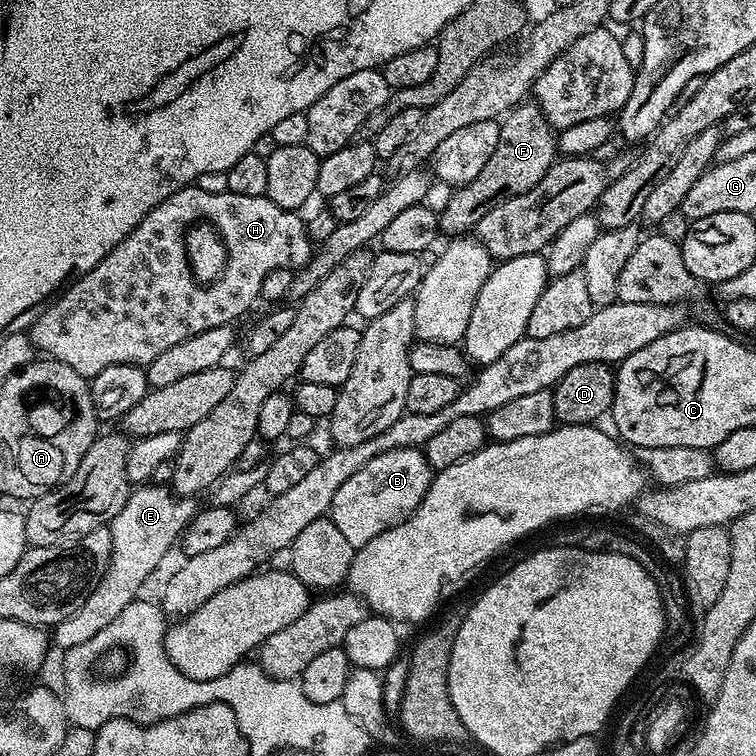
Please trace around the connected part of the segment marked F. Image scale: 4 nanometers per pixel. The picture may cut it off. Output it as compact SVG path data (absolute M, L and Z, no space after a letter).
M536 103L517 104L499 121L499 125L498 146L494 146L490 162L482 166L474 182L466 182L456 188L446 208L438 214L440 231L445 237L459 238L471 233L478 226L478 222L482 222L482 218L486 218L486 214L494 210L494 206L518 194L526 194L526 190L534 190L534 186L542 182L542 178L558 159L557 133Z

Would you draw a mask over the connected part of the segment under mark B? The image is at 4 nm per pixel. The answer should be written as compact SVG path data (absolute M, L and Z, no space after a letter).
M420 448L386 450L378 454L378 458L370 458L370 462L366 462L366 466L358 470L358 474L346 478L346 482L338 486L330 519L352 548L366 546L370 538L386 534L386 530L406 522L406 518L410 518L414 510L418 510L422 498L426 498L433 475L434 470Z

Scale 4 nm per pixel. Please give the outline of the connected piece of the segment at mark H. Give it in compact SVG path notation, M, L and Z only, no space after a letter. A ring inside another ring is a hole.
M195 186L178 190L170 198L166 198L161 204L154 206L154 210L150 210L150 214L146 214L146 218L142 218L142 222L138 227L125 240L118 242L118 246L114 246L114 250L110 250L110 254L106 254L106 258L102 258L102 262L98 262L98 266L94 266L94 270L90 270L84 276L75 277L39 313L41 316L33 322L32 328L30 327L32 342L45 357L61 360L63 364L70 366L70 370L78 370L78 374L82 374L86 378L96 376L102 370L106 370L106 366L118 366L119 364L146 366L150 362L154 362L154 358L158 358L158 354L170 350L170 346L178 346L178 342L186 342L186 338L194 338L194 334L202 334L202 330L214 330L214 326L236 322L236 319L252 303L257 303L260 300L262 278L266 278L266 274L270 274L279 268L295 270L303 267L313 254L314 242L308 237L308 226L305 217L303 215L300 217L300 215L299 211L284 211L282 206L278 206L267 196L247 196L246 194L234 194L229 191L222 194L206 194L206 190ZM192 268L196 272L208 272L211 268L216 272L220 272L224 268L224 273L217 280L210 281L209 284L199 284L196 281L195 274L192 273Z

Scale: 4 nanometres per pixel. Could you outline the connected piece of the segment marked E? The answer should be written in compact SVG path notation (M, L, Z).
M155 482L129 491L126 506L122 506L122 510L118 510L118 514L110 525L112 553L106 574L100 579L98 586L94 586L94 594L90 594L90 598L86 598L86 602L82 602L82 606L78 610L74 610L74 614L70 614L70 618L66 618L61 624L55 625L51 629L50 636L55 647L57 644L57 649L63 650L70 646L78 646L81 642L90 642L90 638L94 638L94 634L106 630L106 626L110 626L110 622L114 622L114 618L118 618L118 614L122 614L122 610L126 610L126 606L130 606L130 602L138 599L141 595L140 587L151 578L152 571L163 562L164 555L172 548L172 543L175 540L177 543L183 537L188 525L192 523L192 517L197 515L196 503L197 501L192 498L177 498L167 487Z

